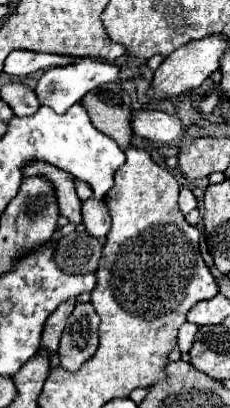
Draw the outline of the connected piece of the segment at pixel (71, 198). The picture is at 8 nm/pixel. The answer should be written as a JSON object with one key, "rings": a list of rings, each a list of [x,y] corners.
{"rings":[[[30,162],[22,172],[24,172],[24,176],[44,176],[48,182],[52,182],[60,212],[70,222],[80,224],[80,220],[82,220],[82,214],[80,214],[82,200],[78,198],[76,188],[74,188],[74,178],[68,172],[54,168],[52,164],[46,164],[46,162],[34,162],[34,164]]]}

